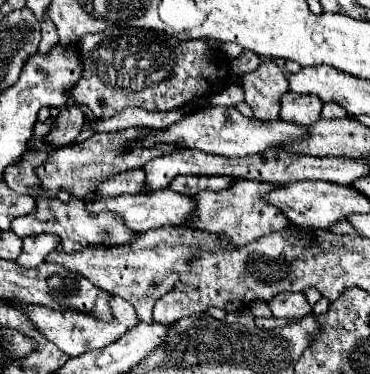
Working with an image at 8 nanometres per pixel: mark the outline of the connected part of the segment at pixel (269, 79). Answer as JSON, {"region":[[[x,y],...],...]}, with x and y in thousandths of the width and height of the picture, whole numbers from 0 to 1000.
{"region":[[[708,163],[692,190],[649,206],[649,227],[665,243],[665,275],[692,318],[751,318],[757,254],[773,249],[773,206],[746,168]]]}

